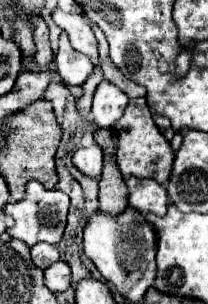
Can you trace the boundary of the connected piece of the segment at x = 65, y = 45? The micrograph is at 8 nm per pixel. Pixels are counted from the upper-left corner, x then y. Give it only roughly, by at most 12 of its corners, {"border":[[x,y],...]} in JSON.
{"border":[[60,35],[58,75],[66,85],[82,85],[94,71],[86,55]]}

